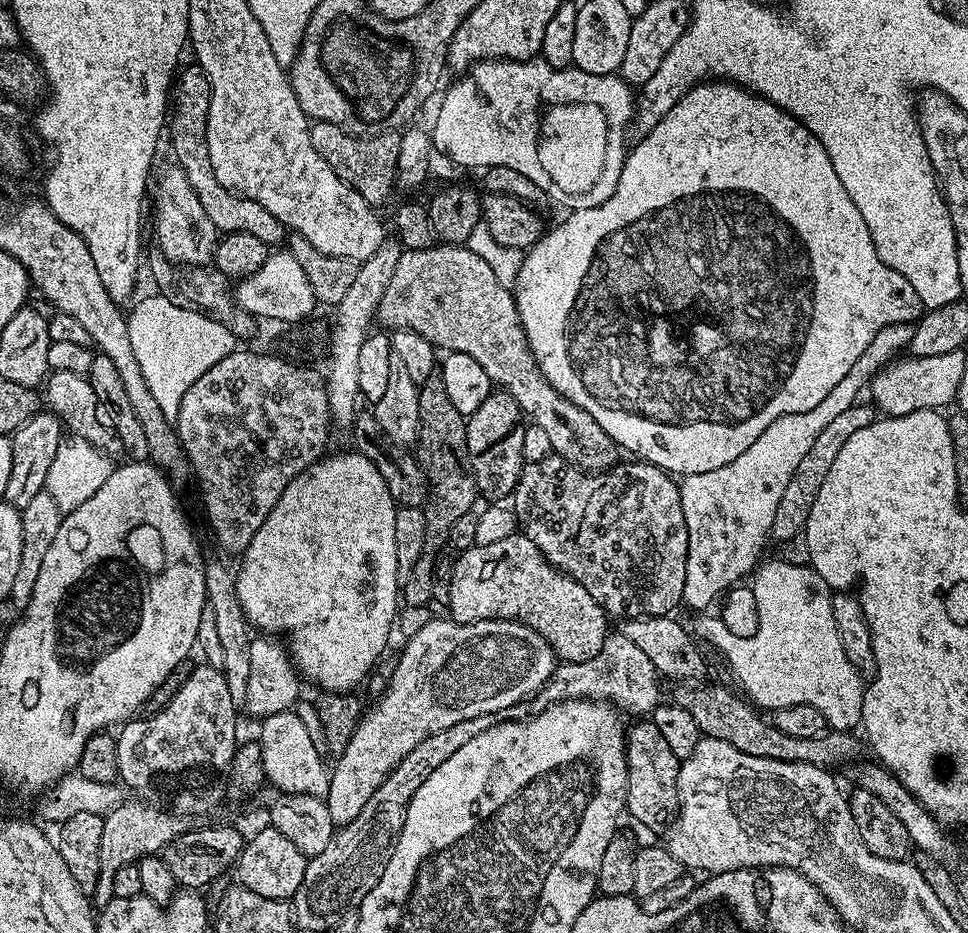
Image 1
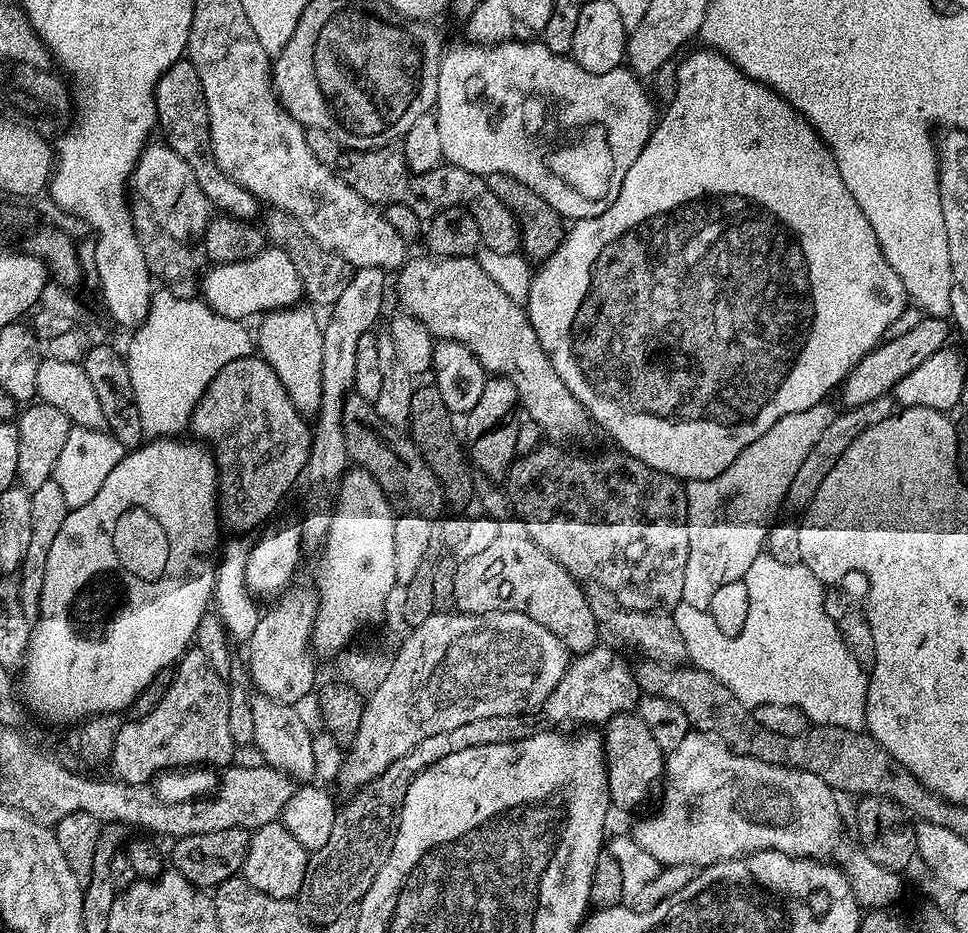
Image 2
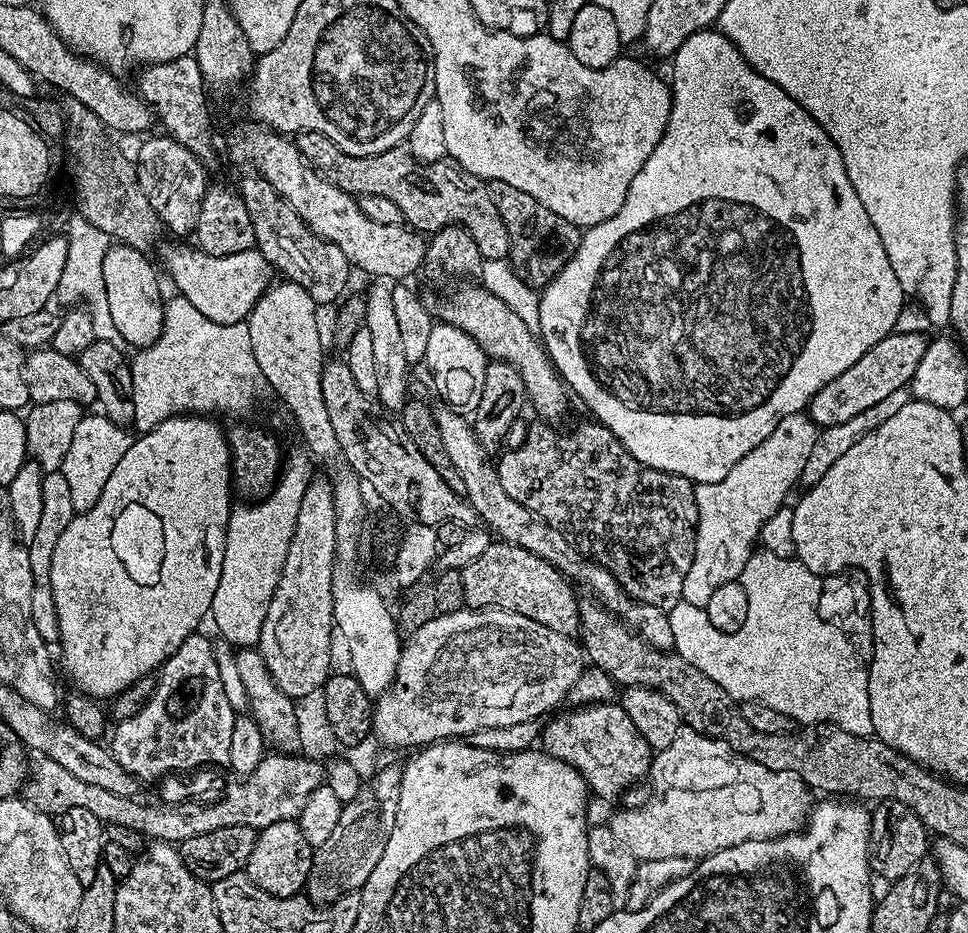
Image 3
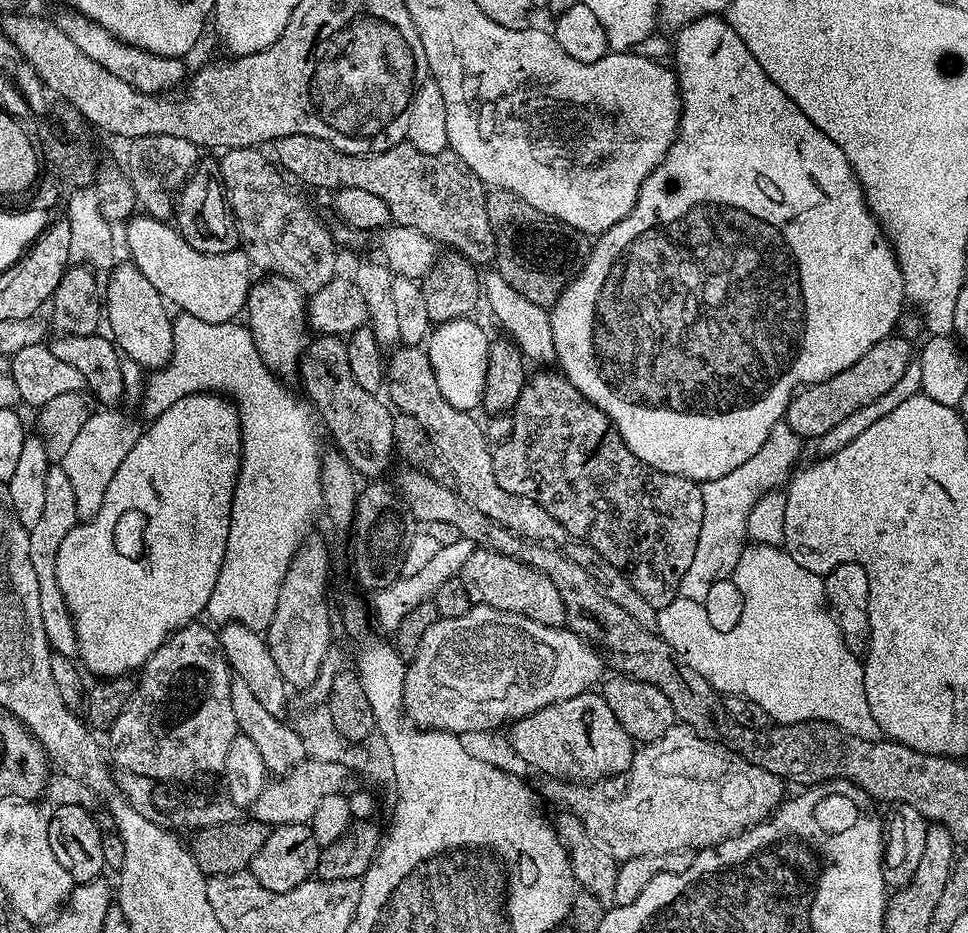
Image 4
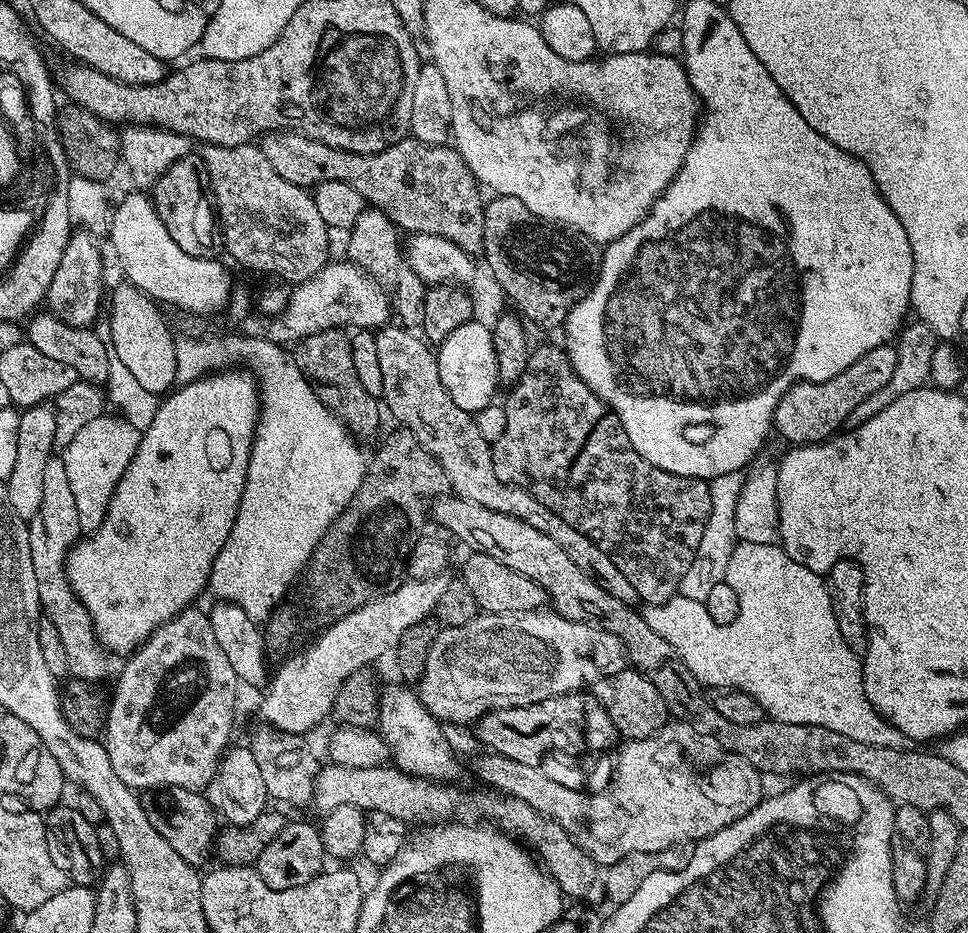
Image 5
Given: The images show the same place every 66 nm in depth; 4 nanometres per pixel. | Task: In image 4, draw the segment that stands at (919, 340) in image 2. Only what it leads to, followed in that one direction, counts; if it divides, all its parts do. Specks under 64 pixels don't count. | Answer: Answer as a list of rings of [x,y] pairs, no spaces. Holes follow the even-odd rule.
[[[893,334],[882,338],[882,342],[870,346],[870,350],[866,350],[866,354],[862,354],[862,358],[854,362],[854,366],[846,366],[846,370],[817,384],[801,387],[788,404],[786,422],[801,438],[815,438],[826,434],[826,430],[838,426],[838,422],[862,410],[862,406],[870,406],[870,402],[882,398],[882,394],[894,387],[902,374],[906,374],[912,363],[914,348],[912,352],[912,344],[906,337]]]

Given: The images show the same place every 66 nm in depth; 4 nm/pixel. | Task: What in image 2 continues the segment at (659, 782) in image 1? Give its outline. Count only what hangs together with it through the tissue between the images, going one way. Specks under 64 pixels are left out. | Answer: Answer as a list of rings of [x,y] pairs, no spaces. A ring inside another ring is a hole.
[[[622,712],[603,725],[602,743],[608,765],[608,795],[611,803],[620,808],[638,807],[655,786],[656,779],[658,784],[665,775],[666,754],[660,748],[660,743],[654,734],[650,734],[650,726],[642,722],[639,714],[631,712]]]

